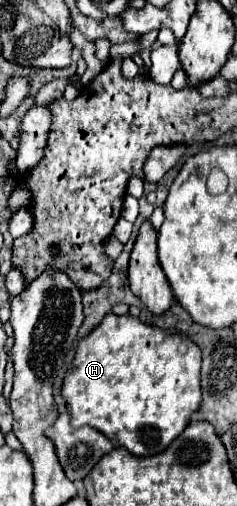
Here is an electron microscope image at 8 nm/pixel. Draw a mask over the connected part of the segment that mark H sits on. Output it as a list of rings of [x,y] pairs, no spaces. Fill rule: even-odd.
[[[108,313],[104,321],[80,341],[72,369],[64,377],[62,395],[72,413],[72,427],[94,427],[112,439],[112,443],[126,447],[132,455],[156,455],[188,427],[192,413],[196,413],[202,403],[200,365],[200,349],[188,336],[146,325],[132,315]]]

